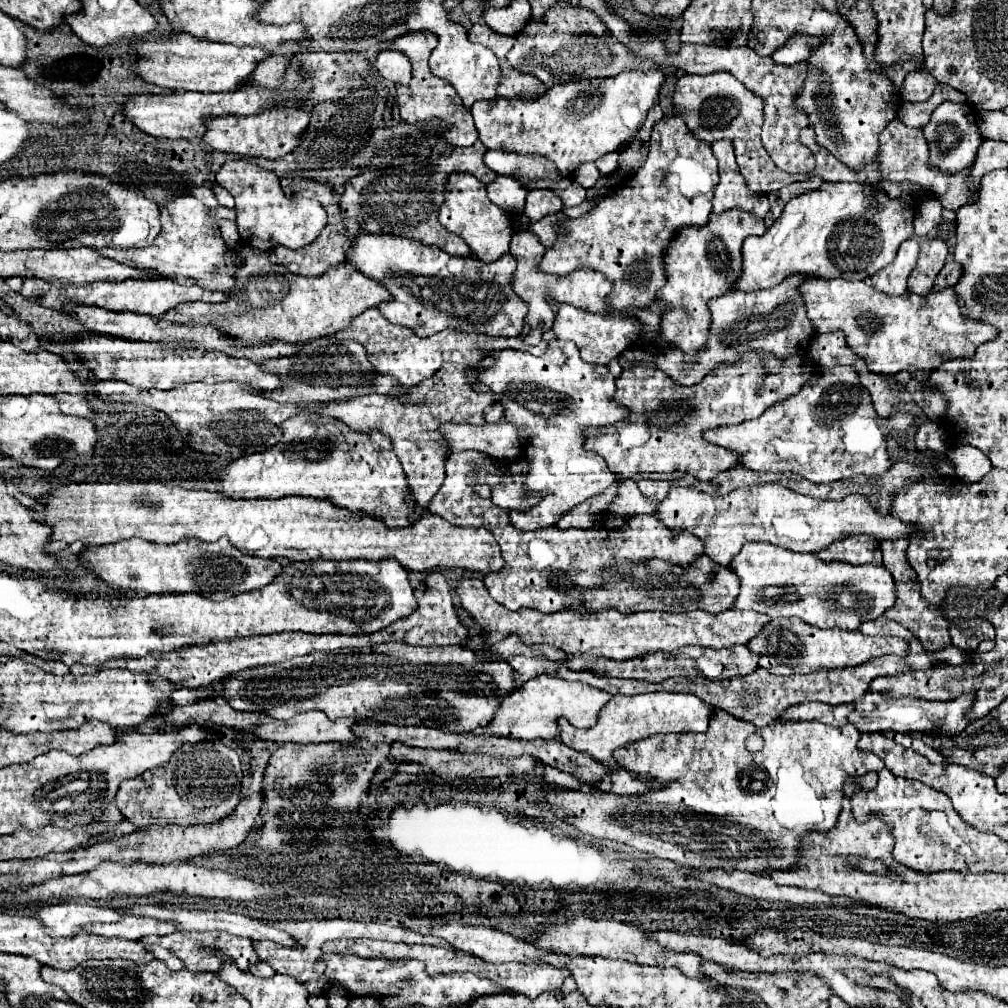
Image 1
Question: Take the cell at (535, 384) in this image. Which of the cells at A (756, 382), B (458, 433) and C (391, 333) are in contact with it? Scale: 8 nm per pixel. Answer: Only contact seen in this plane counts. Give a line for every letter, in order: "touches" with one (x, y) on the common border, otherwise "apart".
A: touches (603, 426)
B: touches (517, 431)
C: touches (508, 348)

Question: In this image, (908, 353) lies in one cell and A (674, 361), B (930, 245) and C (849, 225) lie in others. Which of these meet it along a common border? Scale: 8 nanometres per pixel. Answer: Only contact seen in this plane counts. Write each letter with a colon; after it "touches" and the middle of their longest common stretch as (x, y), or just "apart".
A: touches (804, 305)
B: touches (919, 294)
C: touches (838, 277)

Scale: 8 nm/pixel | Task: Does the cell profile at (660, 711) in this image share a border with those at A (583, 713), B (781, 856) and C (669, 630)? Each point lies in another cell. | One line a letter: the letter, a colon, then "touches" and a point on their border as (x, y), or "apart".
A: touches (577, 726)
B: touches (664, 735)
C: apart

